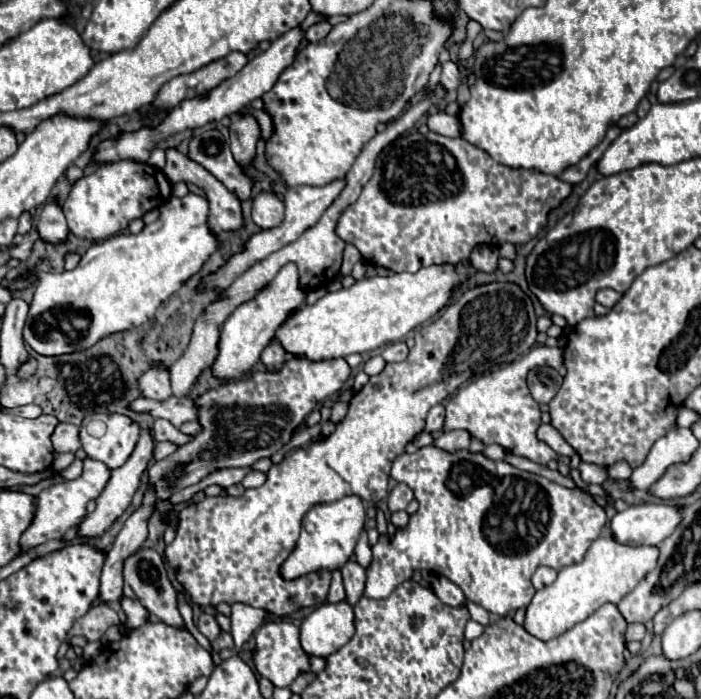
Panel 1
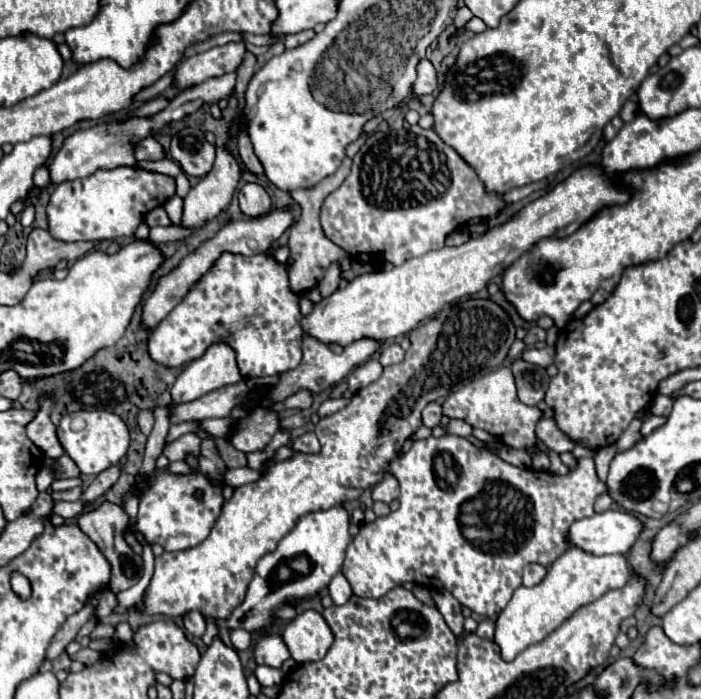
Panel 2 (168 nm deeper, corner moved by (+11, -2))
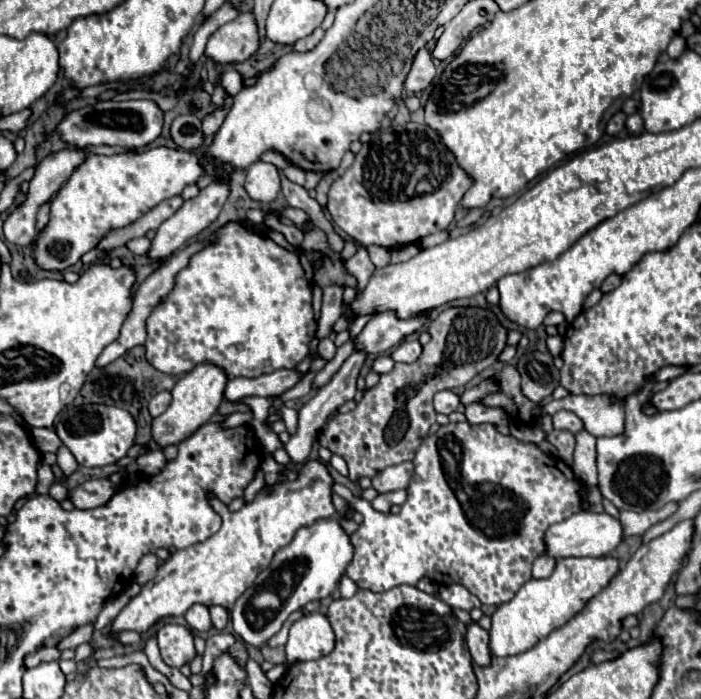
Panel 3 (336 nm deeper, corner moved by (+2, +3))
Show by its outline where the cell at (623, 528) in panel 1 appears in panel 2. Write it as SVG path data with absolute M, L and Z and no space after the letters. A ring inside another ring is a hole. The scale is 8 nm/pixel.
M604 511L574 521L568 527L566 541L592 555L626 553L638 539L642 523L624 511Z

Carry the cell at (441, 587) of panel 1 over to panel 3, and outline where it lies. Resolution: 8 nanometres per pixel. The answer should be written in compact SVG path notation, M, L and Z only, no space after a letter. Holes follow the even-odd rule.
M477 622L467 624L467 632L465 632L465 640L469 646L469 652L473 656L473 662L477 662L479 666L487 666L491 662L489 656L489 632L483 630Z

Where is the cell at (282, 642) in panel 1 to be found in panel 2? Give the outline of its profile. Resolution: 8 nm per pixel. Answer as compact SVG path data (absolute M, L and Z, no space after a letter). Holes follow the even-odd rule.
M262 635L254 649L256 663L270 665L270 667L282 667L282 663L290 657L284 641L280 635Z

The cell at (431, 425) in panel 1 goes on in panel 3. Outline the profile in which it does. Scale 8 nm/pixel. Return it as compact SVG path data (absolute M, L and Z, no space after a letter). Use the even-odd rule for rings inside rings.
M443 390L435 394L435 412L449 416L459 408L459 396L453 394L451 390Z

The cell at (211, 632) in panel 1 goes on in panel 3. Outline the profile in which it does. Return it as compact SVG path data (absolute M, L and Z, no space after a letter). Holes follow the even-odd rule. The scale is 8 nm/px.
M195 604L185 612L185 620L193 630L199 632L209 632L213 628L211 624L211 616L209 616L209 608L203 604Z

